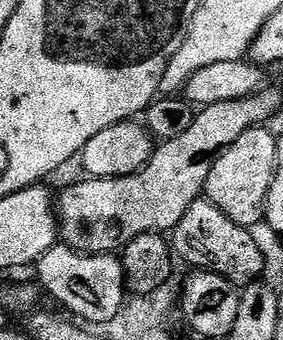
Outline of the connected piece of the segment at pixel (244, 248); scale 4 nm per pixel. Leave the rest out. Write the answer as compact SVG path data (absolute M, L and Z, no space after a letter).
M198 199L187 207L187 215L171 230L171 248L178 258L193 265L194 270L205 269L208 273L223 275L233 285L244 287L258 280L264 271L264 259L250 230L239 223L231 223L219 207L210 201Z

